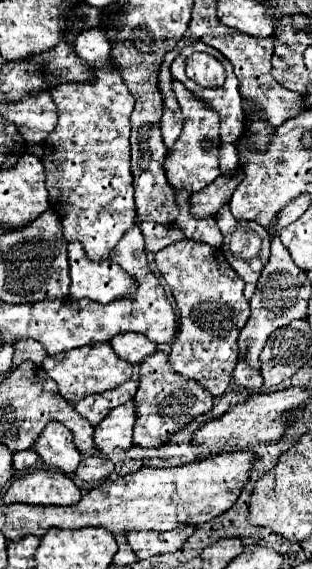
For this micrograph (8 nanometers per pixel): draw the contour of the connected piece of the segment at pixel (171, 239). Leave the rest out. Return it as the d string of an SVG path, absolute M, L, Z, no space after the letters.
M143 222L141 224L141 232L145 236L147 252L159 252L167 244L175 244L179 240L185 240L185 234L181 234L181 230L177 230L177 226L175 228L165 228L161 224Z

